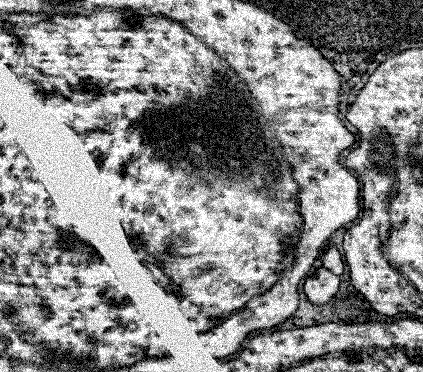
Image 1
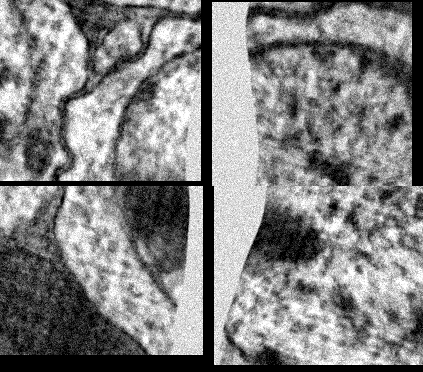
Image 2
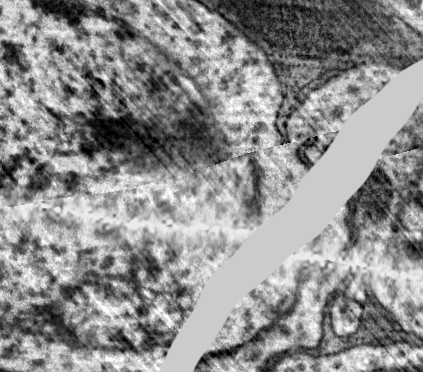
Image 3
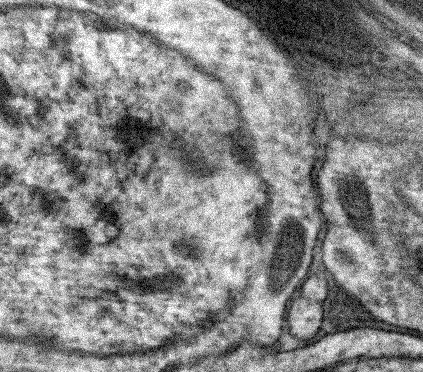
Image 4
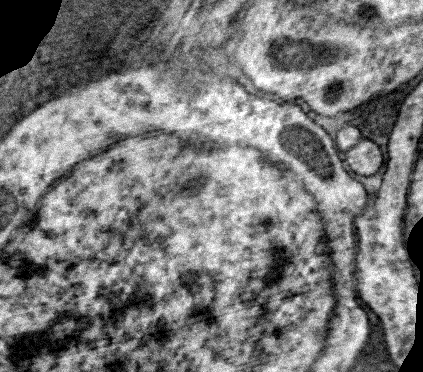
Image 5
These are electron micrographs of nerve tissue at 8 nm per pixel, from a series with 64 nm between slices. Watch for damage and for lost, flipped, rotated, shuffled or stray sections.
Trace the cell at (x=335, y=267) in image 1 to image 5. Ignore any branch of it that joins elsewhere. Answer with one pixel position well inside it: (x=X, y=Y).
(x=348, y=138)

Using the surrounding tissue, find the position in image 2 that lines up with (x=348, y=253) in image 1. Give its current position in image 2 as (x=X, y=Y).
(x=83, y=68)

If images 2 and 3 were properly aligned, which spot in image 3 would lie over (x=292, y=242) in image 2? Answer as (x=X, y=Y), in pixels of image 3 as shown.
(x=112, y=139)

